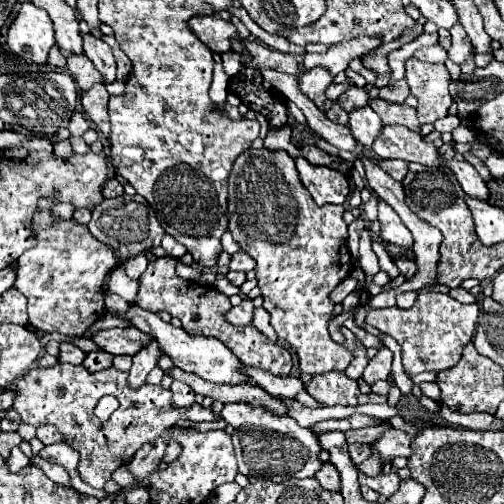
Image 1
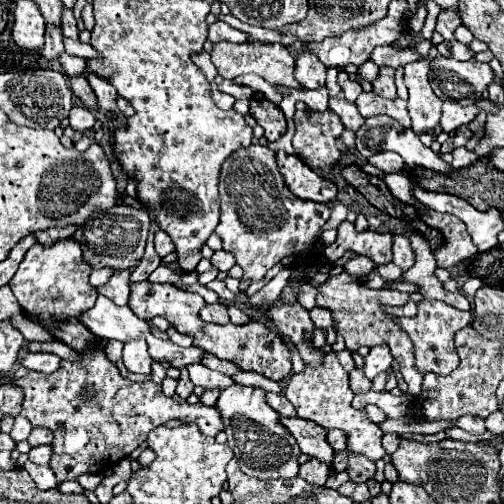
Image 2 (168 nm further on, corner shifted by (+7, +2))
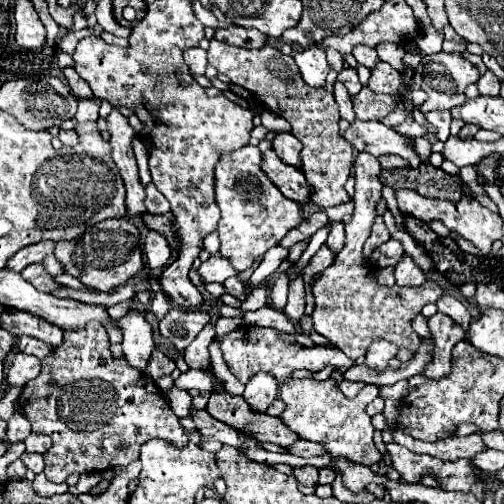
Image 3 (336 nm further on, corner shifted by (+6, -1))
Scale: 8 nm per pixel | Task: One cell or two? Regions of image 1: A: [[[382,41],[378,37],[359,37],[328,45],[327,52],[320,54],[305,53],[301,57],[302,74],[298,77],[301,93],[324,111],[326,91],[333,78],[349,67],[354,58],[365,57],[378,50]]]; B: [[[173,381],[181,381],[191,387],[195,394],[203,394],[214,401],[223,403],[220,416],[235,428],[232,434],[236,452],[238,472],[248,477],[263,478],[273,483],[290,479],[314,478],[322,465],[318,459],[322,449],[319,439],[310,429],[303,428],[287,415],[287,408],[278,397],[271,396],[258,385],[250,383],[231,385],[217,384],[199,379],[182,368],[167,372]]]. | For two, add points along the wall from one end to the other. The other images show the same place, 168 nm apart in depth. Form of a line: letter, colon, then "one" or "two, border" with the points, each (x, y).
A: two, border (302, 71), (320, 65), (333, 77)
B: two, border (223, 405), (227, 402), (245, 401), (261, 404), (275, 412), (286, 415)

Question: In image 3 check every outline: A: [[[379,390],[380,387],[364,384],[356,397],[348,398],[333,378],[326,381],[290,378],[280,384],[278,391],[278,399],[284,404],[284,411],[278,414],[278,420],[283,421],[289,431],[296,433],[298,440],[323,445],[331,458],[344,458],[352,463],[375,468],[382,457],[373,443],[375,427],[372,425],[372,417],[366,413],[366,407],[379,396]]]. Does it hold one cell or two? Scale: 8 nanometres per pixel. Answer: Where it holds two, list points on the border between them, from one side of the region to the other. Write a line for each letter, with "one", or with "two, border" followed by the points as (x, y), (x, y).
A: one

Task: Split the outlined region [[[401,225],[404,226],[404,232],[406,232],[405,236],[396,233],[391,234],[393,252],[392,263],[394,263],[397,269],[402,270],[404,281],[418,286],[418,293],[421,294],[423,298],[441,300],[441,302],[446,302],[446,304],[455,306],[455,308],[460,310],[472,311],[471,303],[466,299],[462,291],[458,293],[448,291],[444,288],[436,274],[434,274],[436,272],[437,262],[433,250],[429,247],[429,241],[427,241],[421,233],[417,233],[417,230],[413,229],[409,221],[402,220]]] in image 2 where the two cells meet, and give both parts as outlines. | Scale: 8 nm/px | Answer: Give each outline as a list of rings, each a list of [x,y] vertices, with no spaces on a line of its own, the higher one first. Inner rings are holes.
[[[402,220],[401,225],[404,226],[404,232],[406,232],[406,237],[408,237],[415,254],[415,262],[411,269],[402,273],[404,281],[418,286],[418,293],[423,298],[441,300],[441,302],[446,302],[446,304],[455,306],[460,310],[472,311],[471,303],[462,291],[458,293],[448,291],[434,274],[437,262],[433,250],[429,247],[429,241],[421,233],[417,233],[417,230],[413,229],[409,221]]]
[[[392,233],[391,238],[393,252],[392,263],[394,263],[397,269],[406,272],[406,270],[411,269],[415,262],[415,254],[410,246],[408,237],[406,235]]]

